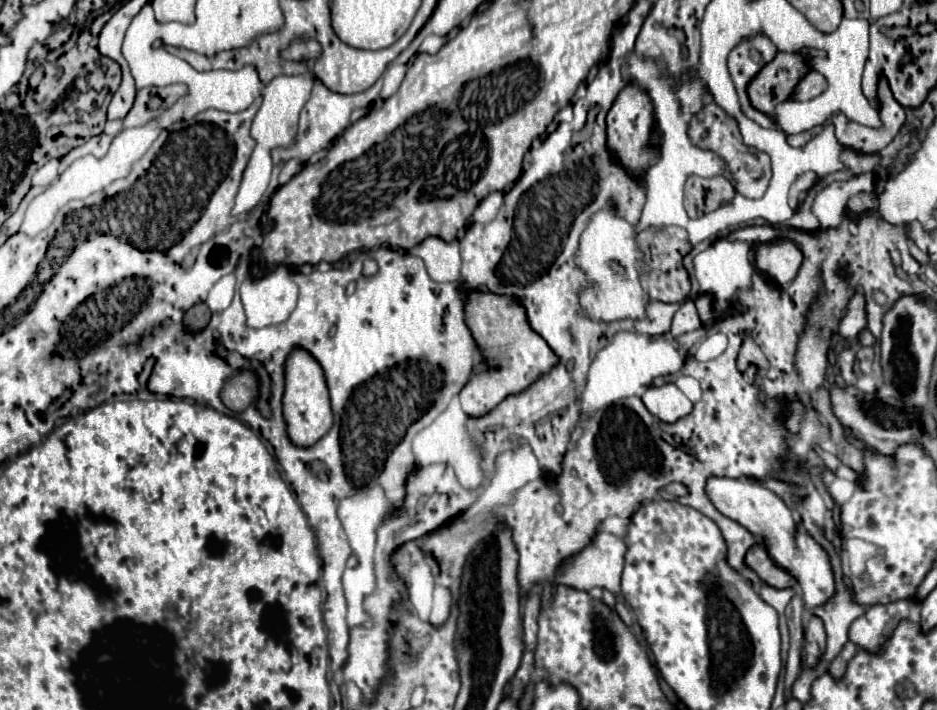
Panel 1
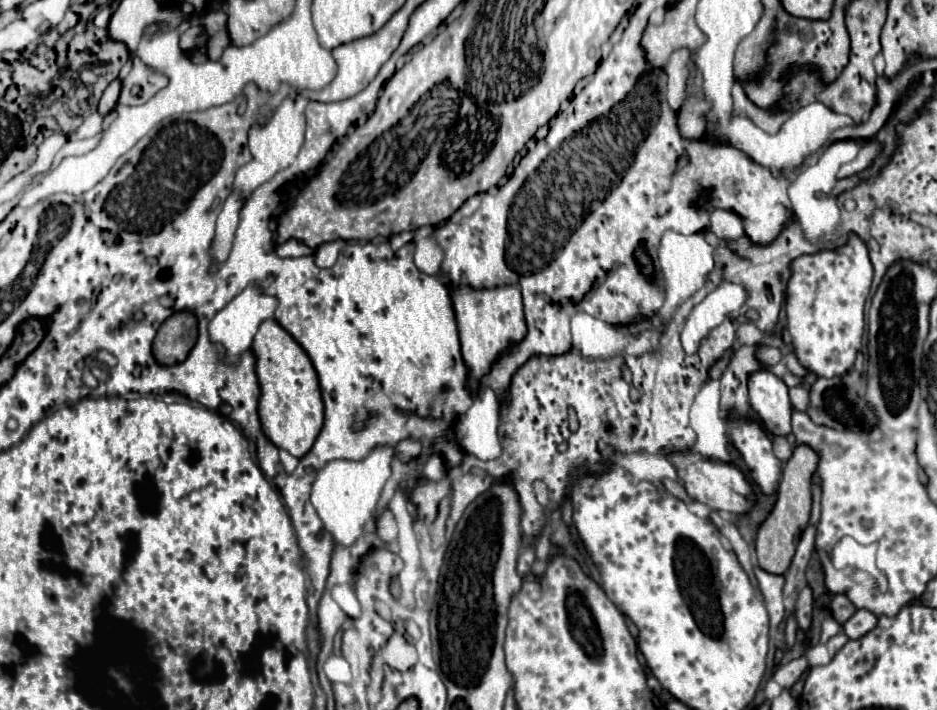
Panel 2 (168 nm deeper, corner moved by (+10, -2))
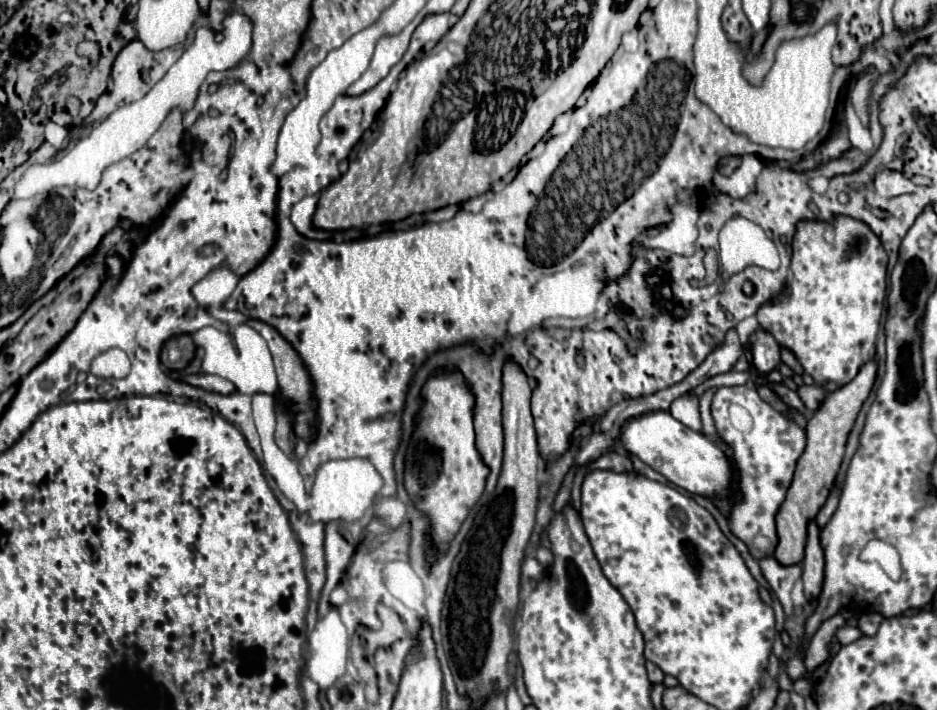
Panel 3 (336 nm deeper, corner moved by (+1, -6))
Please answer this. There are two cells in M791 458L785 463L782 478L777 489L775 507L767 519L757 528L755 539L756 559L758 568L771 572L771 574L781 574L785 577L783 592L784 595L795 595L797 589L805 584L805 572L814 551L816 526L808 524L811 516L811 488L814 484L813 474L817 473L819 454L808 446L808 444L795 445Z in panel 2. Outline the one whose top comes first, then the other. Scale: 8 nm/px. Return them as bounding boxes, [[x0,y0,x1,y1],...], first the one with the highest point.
[[754,444,820,575],[783,524,817,596]]

